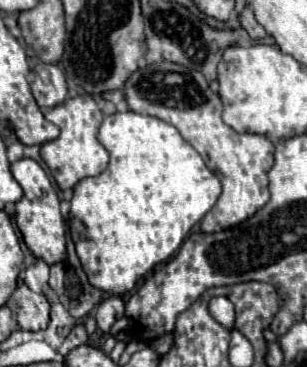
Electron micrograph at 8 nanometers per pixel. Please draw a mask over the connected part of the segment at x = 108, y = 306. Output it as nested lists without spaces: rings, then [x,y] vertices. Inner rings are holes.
[[[107,297],[101,301],[97,313],[95,313],[95,319],[97,319],[97,327],[103,331],[103,333],[109,333],[111,325],[121,319],[125,315],[125,303],[121,297]]]

